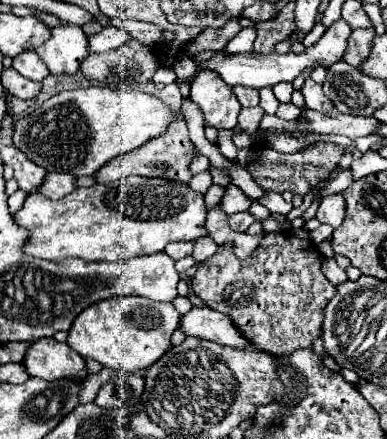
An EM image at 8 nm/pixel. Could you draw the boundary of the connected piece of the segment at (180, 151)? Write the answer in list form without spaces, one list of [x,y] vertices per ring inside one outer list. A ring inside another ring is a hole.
[[[177,114],[173,124],[167,126],[165,134],[161,134],[157,138],[151,138],[149,142],[145,142],[137,150],[131,150],[131,152],[125,152],[121,156],[113,158],[109,164],[103,166],[101,172],[95,174],[95,178],[97,178],[99,184],[109,184],[109,182],[127,178],[131,174],[137,174],[137,176],[149,176],[149,178],[169,178],[169,180],[175,180],[175,182],[189,184],[189,180],[193,178],[193,174],[189,170],[189,164],[191,164],[191,160],[195,156],[197,156],[197,148],[189,140],[187,122],[185,122],[185,118],[181,114]]]

